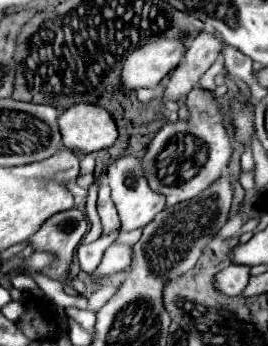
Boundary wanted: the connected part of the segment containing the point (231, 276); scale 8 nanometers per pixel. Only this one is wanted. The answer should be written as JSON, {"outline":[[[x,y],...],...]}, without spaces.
{"outline":[[[227,266],[225,270],[221,270],[217,276],[215,276],[215,286],[219,292],[227,294],[227,296],[239,296],[245,286],[249,284],[249,266]]]}

